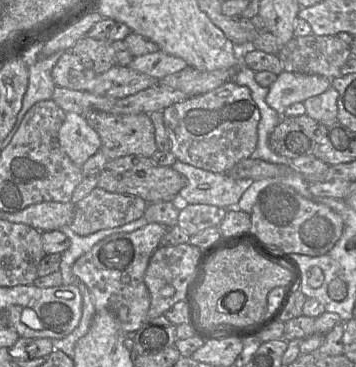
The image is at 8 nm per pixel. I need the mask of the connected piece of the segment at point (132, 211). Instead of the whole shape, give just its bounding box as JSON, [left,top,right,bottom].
[69,187,146,236]

